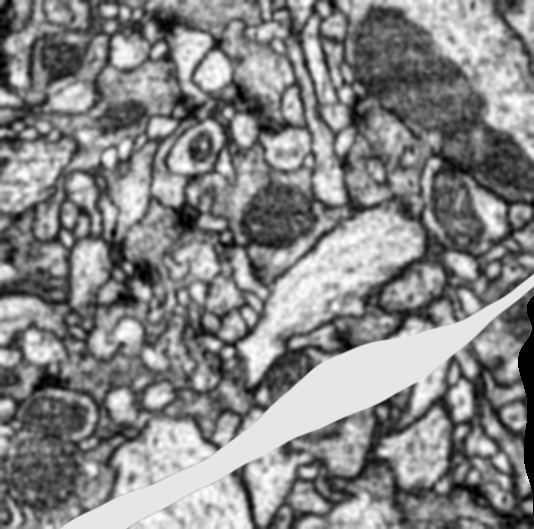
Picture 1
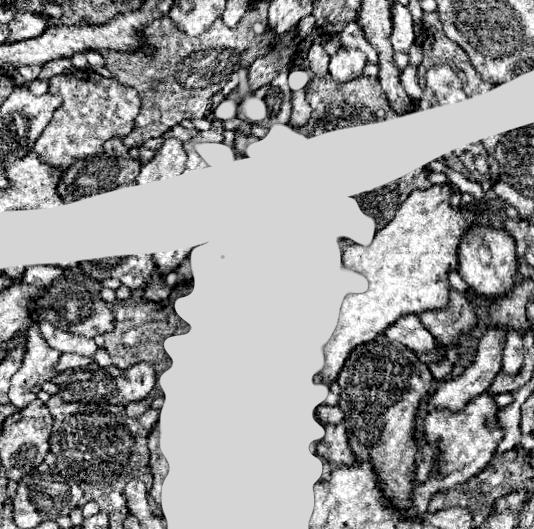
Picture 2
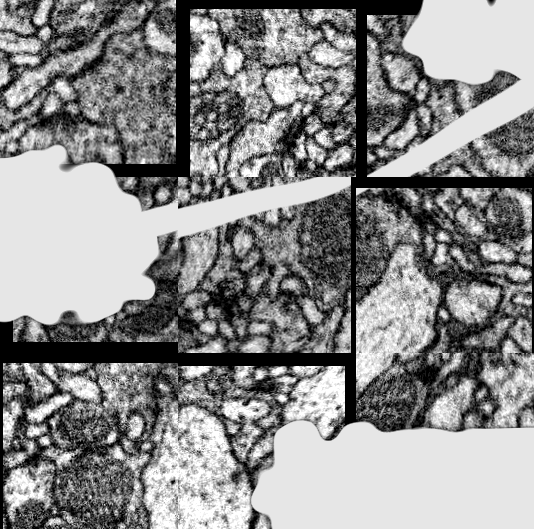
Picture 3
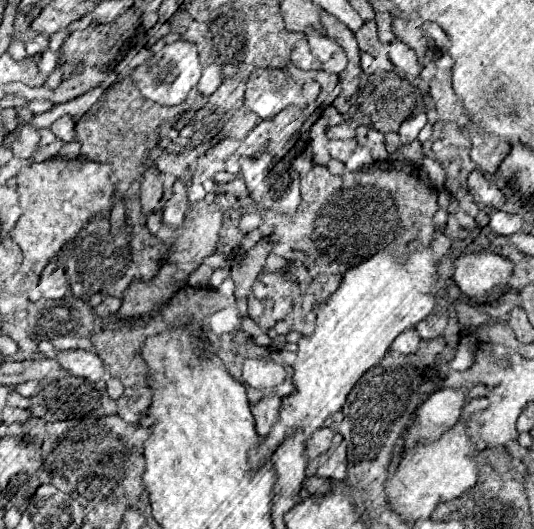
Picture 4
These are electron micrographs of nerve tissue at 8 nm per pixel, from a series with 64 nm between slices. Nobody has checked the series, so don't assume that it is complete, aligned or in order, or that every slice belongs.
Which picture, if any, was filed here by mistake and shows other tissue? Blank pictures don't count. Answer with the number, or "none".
none

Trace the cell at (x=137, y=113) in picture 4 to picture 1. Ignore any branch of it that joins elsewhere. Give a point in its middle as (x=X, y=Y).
(x=128, y=101)

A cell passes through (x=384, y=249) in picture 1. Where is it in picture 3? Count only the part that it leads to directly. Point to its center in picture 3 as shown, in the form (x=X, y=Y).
(x=402, y=320)

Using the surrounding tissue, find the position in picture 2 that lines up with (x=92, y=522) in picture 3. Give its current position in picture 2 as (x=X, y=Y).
(x=87, y=474)

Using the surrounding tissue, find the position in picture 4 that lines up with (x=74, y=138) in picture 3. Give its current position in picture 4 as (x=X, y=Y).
(x=78, y=172)

